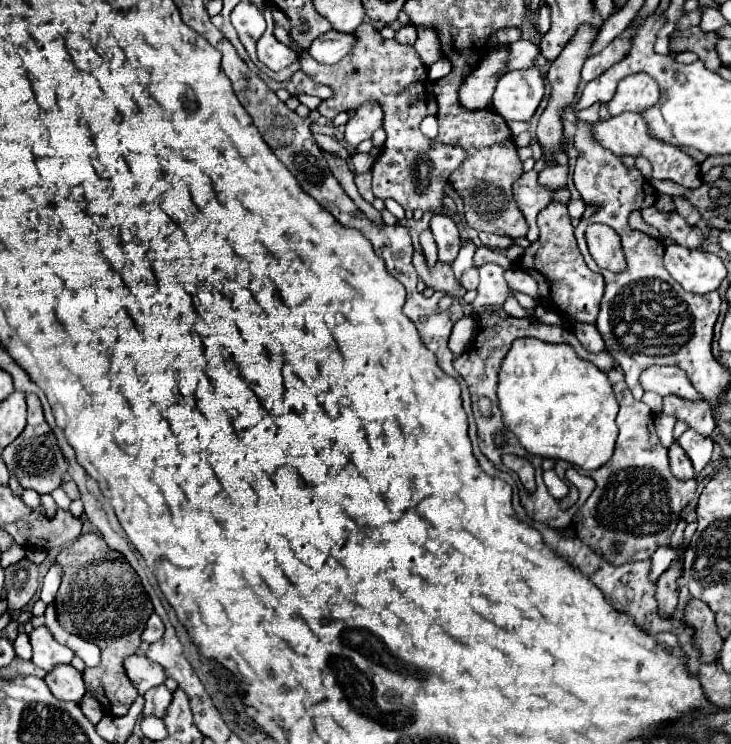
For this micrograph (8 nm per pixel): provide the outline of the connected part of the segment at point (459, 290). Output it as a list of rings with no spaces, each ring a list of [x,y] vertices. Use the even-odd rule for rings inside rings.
[[[414,253],[414,267],[420,275],[420,279],[426,283],[426,287],[434,289],[434,291],[444,291],[448,295],[454,295],[454,297],[460,297],[464,295],[464,287],[454,279],[454,273],[452,273],[452,267],[450,265],[444,265],[444,263],[436,263],[432,269],[426,265],[424,257]]]

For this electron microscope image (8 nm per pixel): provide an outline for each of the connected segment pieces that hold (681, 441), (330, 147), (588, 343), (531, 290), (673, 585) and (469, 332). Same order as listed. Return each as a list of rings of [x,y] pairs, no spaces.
[[[688,429],[676,441],[684,449],[684,453],[690,457],[696,473],[700,473],[706,467],[706,463],[710,461],[710,455],[712,455],[712,439],[710,437],[700,437],[692,429]]]
[[[312,133],[312,135],[314,135],[314,141],[318,143],[318,147],[320,147],[322,151],[334,151],[334,153],[338,153],[342,159],[348,157],[346,147],[342,147],[334,137],[328,137],[328,135],[316,135],[316,133]]]
[[[572,323],[570,325],[572,333],[578,337],[578,341],[588,349],[590,353],[602,353],[604,351],[604,341],[598,333],[598,329],[590,323]]]
[[[510,269],[505,272],[505,279],[514,291],[526,293],[530,297],[536,297],[536,280],[520,269]]]
[[[674,563],[674,565],[670,565],[668,571],[656,581],[656,601],[658,601],[658,613],[660,613],[662,617],[672,617],[672,613],[674,613],[674,609],[676,609],[676,605],[678,605],[678,583],[676,583],[676,579],[680,577],[680,571],[682,571],[680,563]]]
[[[462,317],[460,321],[454,323],[452,335],[448,341],[448,347],[452,353],[464,353],[468,347],[472,346],[475,339],[476,325],[472,317]]]

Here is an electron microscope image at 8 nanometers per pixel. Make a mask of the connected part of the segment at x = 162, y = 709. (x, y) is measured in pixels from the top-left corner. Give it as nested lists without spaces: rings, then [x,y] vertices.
[[[158,685],[144,695],[146,705],[144,705],[144,717],[158,717],[164,719],[168,713],[168,705],[172,703],[172,693],[166,689],[166,685]]]

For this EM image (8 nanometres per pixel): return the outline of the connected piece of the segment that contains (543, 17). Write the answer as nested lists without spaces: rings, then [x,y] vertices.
[[[542,3],[541,8],[539,8],[539,14],[536,33],[537,36],[542,37],[550,29],[550,7],[547,3]]]

